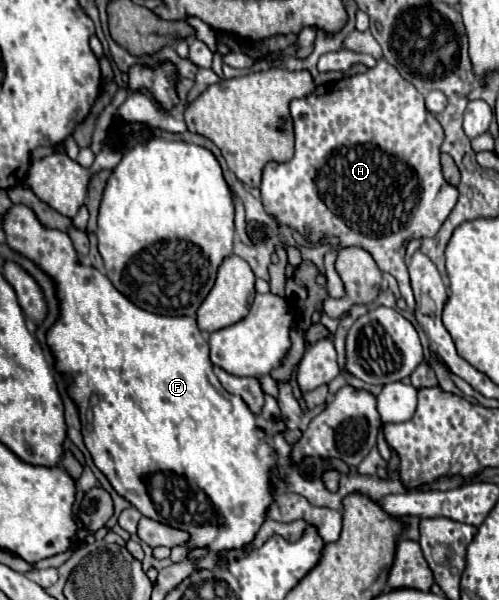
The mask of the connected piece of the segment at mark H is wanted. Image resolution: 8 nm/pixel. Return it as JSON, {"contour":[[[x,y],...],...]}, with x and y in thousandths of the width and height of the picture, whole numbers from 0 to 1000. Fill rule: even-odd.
{"contour":[[[762,97],[754,103],[754,110],[741,113],[737,120],[701,127],[693,133],[693,143],[665,143],[665,140],[637,143],[625,157],[617,157],[609,163],[597,163],[597,167],[585,167],[581,170],[581,190],[585,190],[585,200],[589,200],[593,257],[589,257],[589,263],[581,270],[537,270],[529,277],[529,283],[525,283],[521,323],[525,323],[525,343],[529,343],[533,357],[553,363],[557,373],[601,387],[625,407],[637,407],[653,393],[673,393],[681,400],[681,413],[697,413],[697,410],[729,413],[737,423],[745,423],[745,430],[754,433],[754,440],[758,440],[758,447],[766,453],[782,453],[794,463],[802,490],[818,507],[818,520],[830,520],[830,493],[826,493],[826,480],[822,480],[822,470],[818,470],[818,447],[814,447],[814,437],[810,437],[814,403],[826,400],[826,397],[866,397],[866,393],[874,393],[886,370],[898,363],[902,350],[910,347],[910,340],[918,333],[914,310],[906,310],[906,307],[898,307],[890,300],[886,280],[882,280],[882,240],[890,233],[890,217],[886,217],[882,203],[874,200],[874,193],[854,183],[850,160],[818,133],[810,133],[786,107],[778,107],[774,100]]]}

